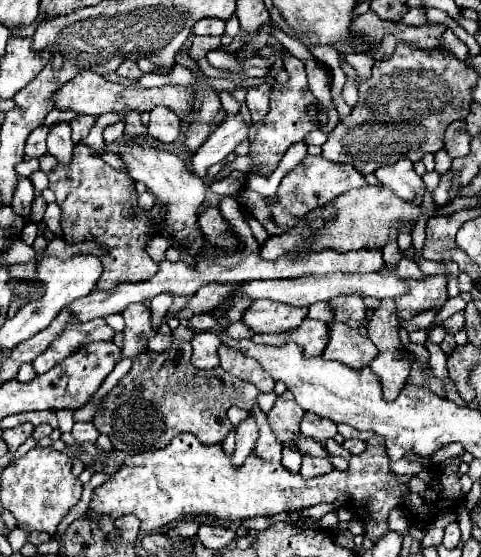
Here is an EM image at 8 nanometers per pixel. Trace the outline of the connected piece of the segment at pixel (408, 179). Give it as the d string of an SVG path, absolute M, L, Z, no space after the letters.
M400 160L392 166L378 168L374 174L384 186L388 186L402 200L414 200L416 196L424 194L426 186L422 178L414 172L414 166L410 160Z

